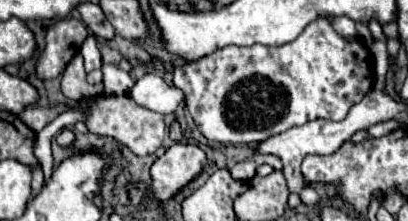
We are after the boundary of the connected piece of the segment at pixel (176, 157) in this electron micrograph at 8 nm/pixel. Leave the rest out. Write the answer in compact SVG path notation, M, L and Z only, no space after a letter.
M174 144L160 156L150 170L154 198L162 204L162 200L176 194L182 186L186 186L192 178L196 178L206 162L206 154L198 146L190 144Z

